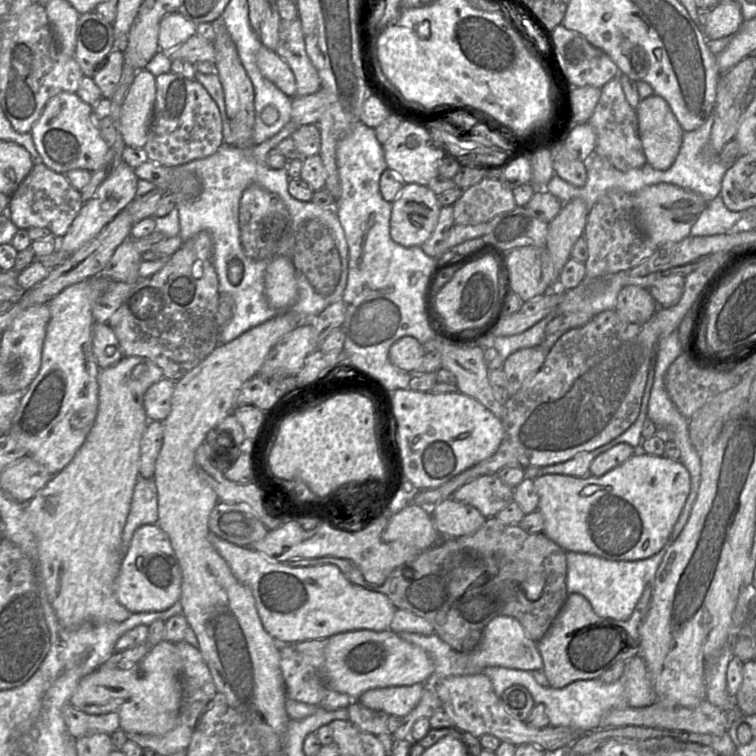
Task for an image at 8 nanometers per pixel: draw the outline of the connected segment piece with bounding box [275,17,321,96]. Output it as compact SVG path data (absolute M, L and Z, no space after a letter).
M299 18L281 19L276 53L289 65L296 80L295 96L306 96L321 89L316 68L309 59Z

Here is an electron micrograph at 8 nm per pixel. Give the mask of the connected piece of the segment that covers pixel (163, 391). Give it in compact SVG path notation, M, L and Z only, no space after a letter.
M162 378L147 389L143 405L149 421L164 421L167 418L174 388L174 381Z

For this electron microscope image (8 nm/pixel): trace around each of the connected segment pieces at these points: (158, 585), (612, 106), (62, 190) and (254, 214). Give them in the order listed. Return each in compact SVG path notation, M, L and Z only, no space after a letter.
M157 524L136 529L115 582L118 602L132 614L164 611L179 602L181 586L181 568L168 535Z
M619 75L601 88L601 96L588 123L596 134L595 152L607 158L615 169L626 172L647 163L639 136L636 109L625 98Z
M35 159L31 171L10 196L7 217L18 228L46 227L57 238L61 238L67 233L83 203L81 191L69 183L65 174L57 173L41 159Z
M252 183L244 190L239 207L239 228L241 245L247 257L255 260L275 257L277 245L290 232L291 226L291 215L278 195L257 183Z

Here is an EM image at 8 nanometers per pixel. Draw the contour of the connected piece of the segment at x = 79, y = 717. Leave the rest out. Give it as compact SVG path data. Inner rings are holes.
M67 703L63 707L62 714L70 733L77 739L93 734L112 735L120 730L119 716L114 713L87 714Z

